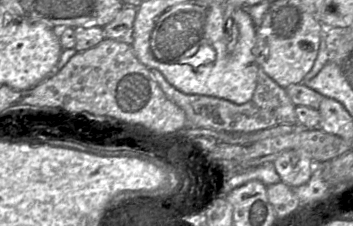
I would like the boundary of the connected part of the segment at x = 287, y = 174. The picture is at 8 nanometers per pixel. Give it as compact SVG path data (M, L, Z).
M287 150L273 161L281 181L289 187L297 187L308 182L314 162L303 150Z

